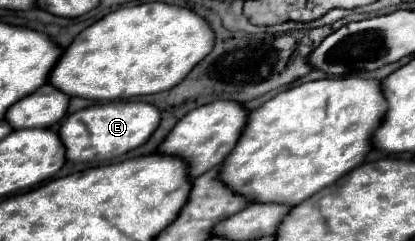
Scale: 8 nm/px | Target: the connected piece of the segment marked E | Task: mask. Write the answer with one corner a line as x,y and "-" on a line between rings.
115,100
83,108
69,114
59,128
59,136
67,150
67,160
71,162
107,162
129,150
145,144
161,122
161,112
157,106
147,102

